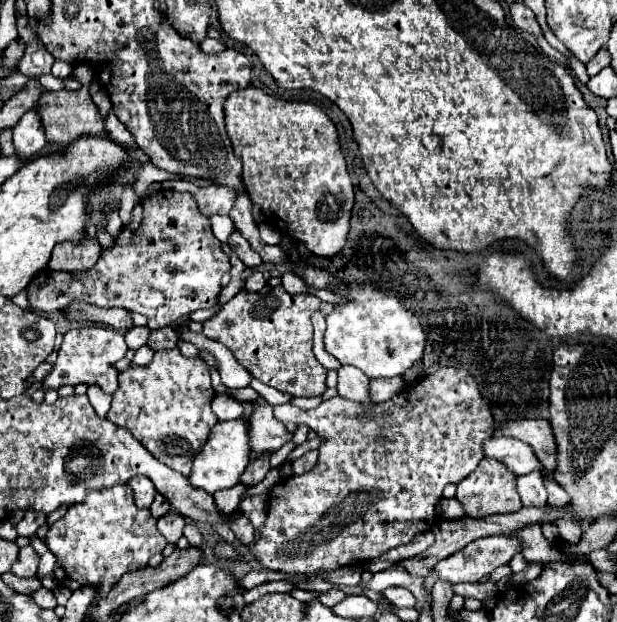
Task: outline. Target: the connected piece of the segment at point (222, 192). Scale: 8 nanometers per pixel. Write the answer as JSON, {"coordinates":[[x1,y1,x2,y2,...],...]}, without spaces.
{"coordinates":[[164,181,162,187,192,193,204,215,214,215,214,213,228,215,236,203,236,191,232,191,230,187,224,187,224,185,200,187,200,185,188,183,188,181]]}

